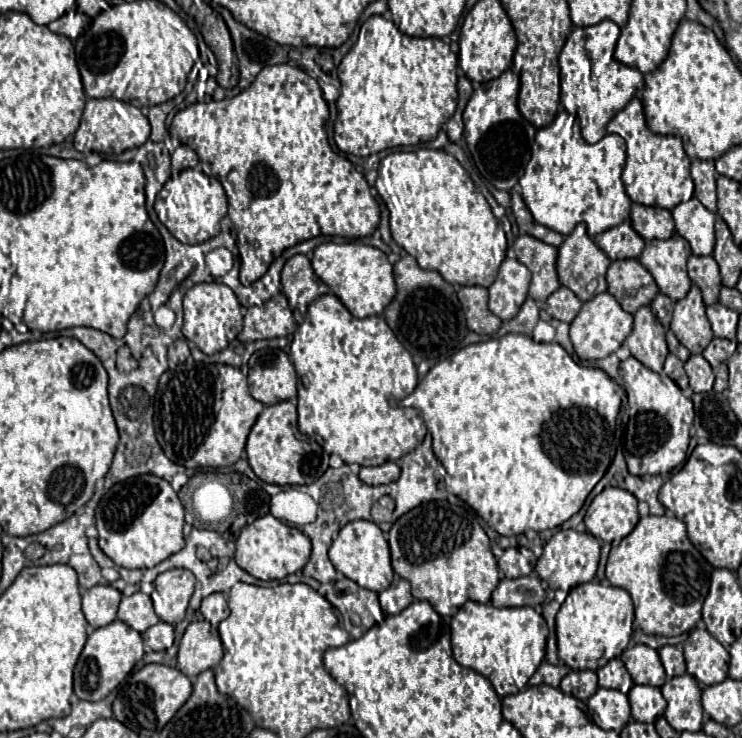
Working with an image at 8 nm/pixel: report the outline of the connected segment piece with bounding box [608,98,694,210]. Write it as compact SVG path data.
M634 98L620 110L608 124L608 132L618 134L626 140L628 156L626 166L622 172L622 182L626 186L628 196L632 202L644 206L660 206L672 210L676 204L686 202L692 198L694 182L690 176L690 158L682 148L682 140L678 136L662 136L654 134L644 120L644 110L640 98Z

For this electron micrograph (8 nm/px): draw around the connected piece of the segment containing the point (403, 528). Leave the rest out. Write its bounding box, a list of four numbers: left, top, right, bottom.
[388,502,500,616]

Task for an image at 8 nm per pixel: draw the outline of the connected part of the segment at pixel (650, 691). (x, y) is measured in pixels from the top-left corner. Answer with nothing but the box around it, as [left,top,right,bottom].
[628,686,666,722]

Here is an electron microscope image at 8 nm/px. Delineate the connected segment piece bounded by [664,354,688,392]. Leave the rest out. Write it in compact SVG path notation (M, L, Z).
M670 354L670 356L666 358L666 362L664 362L664 372L666 372L684 392L688 392L688 376L686 376L686 372L684 372L684 362L680 362L674 354Z

